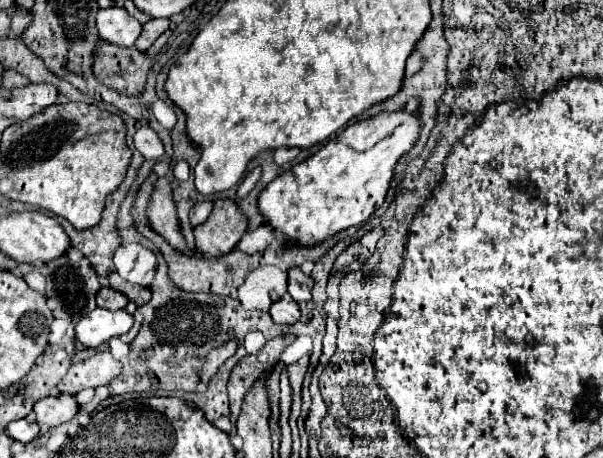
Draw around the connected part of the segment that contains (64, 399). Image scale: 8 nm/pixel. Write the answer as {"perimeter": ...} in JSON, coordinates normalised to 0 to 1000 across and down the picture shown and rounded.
{"perimeter":[[[95,860],[95,865],[65,873],[55,886],[55,900],[68,930],[91,934],[98,926],[114,921],[131,900],[131,882],[128,882],[124,865],[118,865],[118,860]]]}

